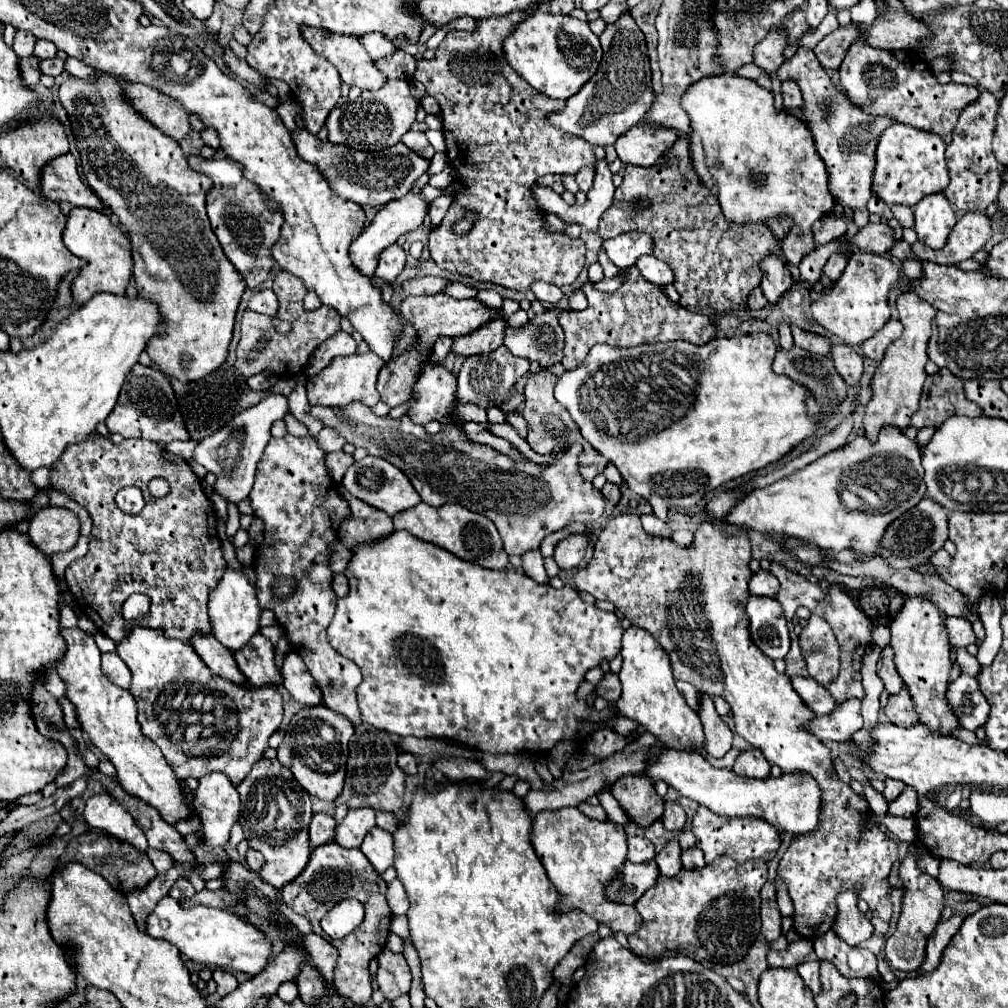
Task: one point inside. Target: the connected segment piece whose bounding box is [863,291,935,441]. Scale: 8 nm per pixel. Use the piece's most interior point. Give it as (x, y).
(897, 383)

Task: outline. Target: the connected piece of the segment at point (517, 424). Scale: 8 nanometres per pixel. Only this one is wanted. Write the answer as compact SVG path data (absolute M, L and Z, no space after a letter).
M515 409L515 411L509 411L509 413L505 413L505 421L509 423L509 425L513 425L517 431L519 431L519 435L521 437L525 437L527 435L527 425L525 425L525 419L523 419L523 415Z

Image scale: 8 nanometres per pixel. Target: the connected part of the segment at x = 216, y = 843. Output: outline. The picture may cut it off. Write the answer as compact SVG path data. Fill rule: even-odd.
M211 773L199 779L195 809L203 821L203 841L211 847L223 847L241 813L241 799L225 773Z

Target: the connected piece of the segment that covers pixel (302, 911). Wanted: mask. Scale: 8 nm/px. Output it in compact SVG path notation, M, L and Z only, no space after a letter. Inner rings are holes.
M325 843L311 851L311 859L305 867L305 871L293 879L293 883L287 883L281 889L281 899L285 905L289 905L295 913L307 917L313 925L313 933L321 935L323 939L329 939L331 945L337 947L339 959L335 965L335 987L339 995L351 999L355 1005L365 1005L371 997L371 981L369 981L369 961L381 953L381 949L387 943L389 923L391 923L391 909L385 901L385 889L387 883L383 877L373 869L373 865L367 861L367 857L359 849L341 849L337 843ZM353 897L363 903L365 907L365 919L363 923L347 937L343 939L331 939L319 925L319 921L325 917L325 913L335 907L341 899Z

